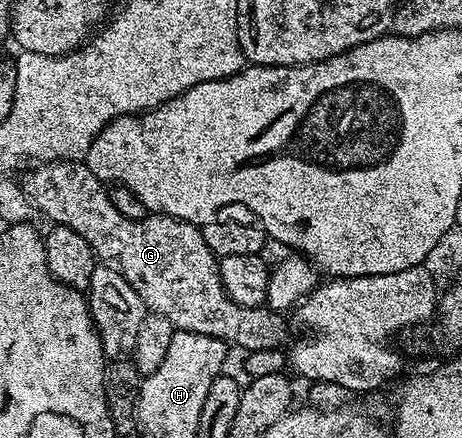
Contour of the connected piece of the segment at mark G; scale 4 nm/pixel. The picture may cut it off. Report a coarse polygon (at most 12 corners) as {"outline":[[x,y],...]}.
{"outline":[[82,161],[21,178],[48,223],[73,228],[176,330],[243,352],[287,322],[221,284],[196,223],[126,218]]}

